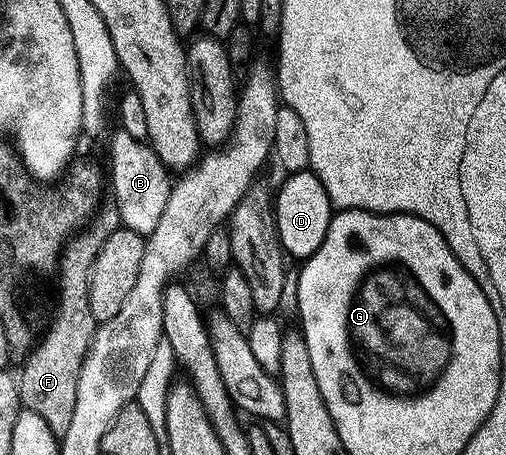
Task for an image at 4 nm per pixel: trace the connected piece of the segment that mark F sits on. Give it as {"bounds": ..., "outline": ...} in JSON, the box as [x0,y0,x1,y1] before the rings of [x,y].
{"bounds":[19,201,121,437],"outline":[[[105,201],[93,212],[92,219],[74,234],[61,251],[55,280],[55,310],[35,346],[24,356],[25,368],[19,374],[19,403],[24,410],[39,413],[43,421],[60,437],[71,425],[75,413],[75,389],[79,389],[79,373],[99,324],[91,317],[89,304],[89,267],[99,249],[121,226],[116,203]]]}

